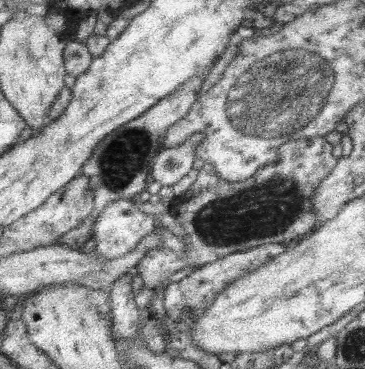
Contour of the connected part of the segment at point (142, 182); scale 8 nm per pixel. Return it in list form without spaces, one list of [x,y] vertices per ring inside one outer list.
[[[202,77],[191,78],[180,89],[169,94],[168,97],[158,101],[148,113],[135,118],[129,124],[120,126],[110,136],[107,136],[93,152],[93,156],[82,167],[83,175],[90,178],[90,184],[95,192],[95,207],[90,216],[82,221],[82,224],[63,234],[59,238],[59,244],[65,244],[70,248],[79,248],[93,237],[93,226],[98,215],[111,202],[119,200],[132,200],[148,188],[148,174],[151,174],[155,156],[160,152],[161,138],[166,136],[168,129],[182,120],[189,112],[194,103],[199,99],[198,92],[202,90]]]

